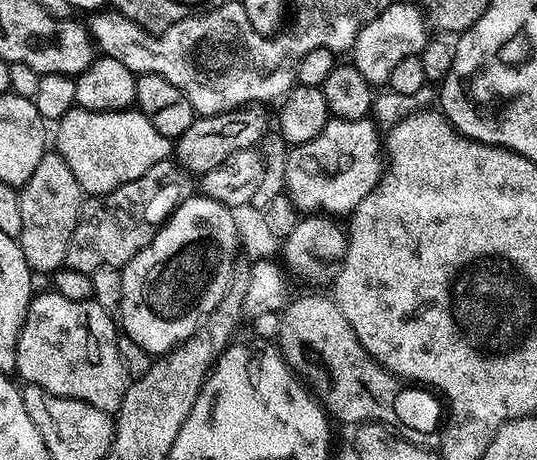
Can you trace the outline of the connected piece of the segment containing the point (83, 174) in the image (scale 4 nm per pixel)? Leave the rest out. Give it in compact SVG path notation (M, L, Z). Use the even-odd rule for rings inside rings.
M74 107L58 121L56 128L56 144L55 151L60 153L60 157L66 162L66 166L70 166L70 170L74 173L74 178L78 178L78 186L88 196L101 196L110 190L114 190L118 186L122 186L126 182L134 182L134 178L142 178L142 174L146 174L146 170L150 170L150 166L154 166L158 162L169 159L174 152L174 144L171 139L162 134L158 134L158 130L154 130L154 126L150 126L150 122L138 110L125 110L123 112L91 112L82 107Z

